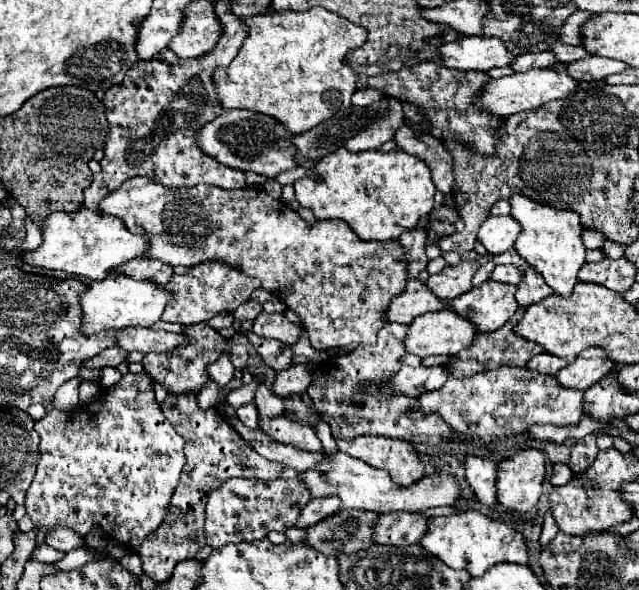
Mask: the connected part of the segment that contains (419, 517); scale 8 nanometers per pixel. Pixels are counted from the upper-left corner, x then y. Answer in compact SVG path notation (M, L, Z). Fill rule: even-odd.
M388 512L378 518L372 540L394 546L418 544L428 532L428 522L430 518L422 512Z

